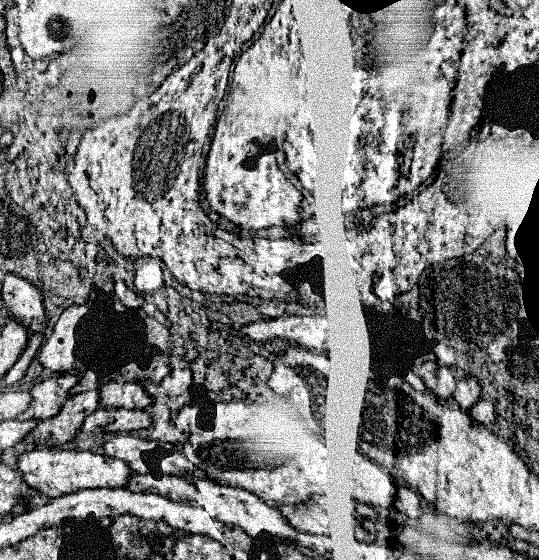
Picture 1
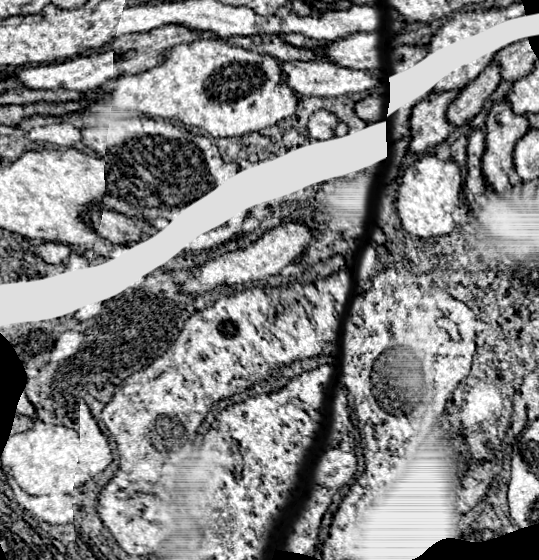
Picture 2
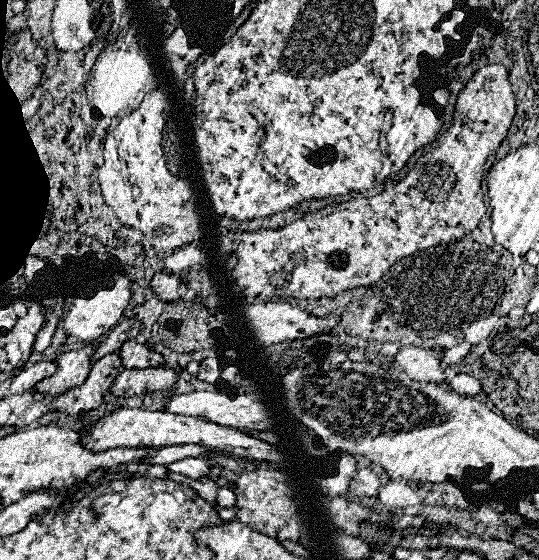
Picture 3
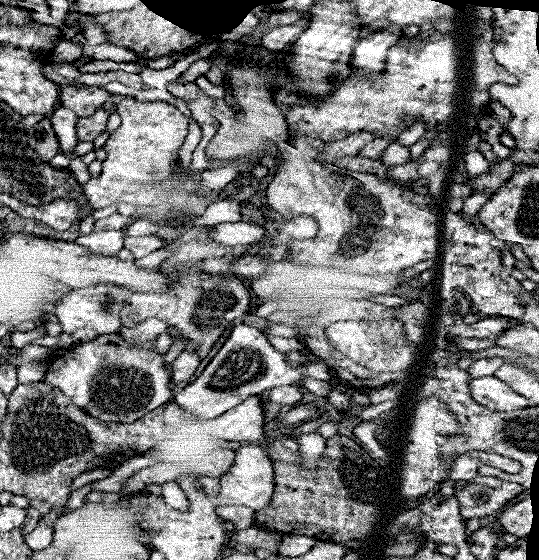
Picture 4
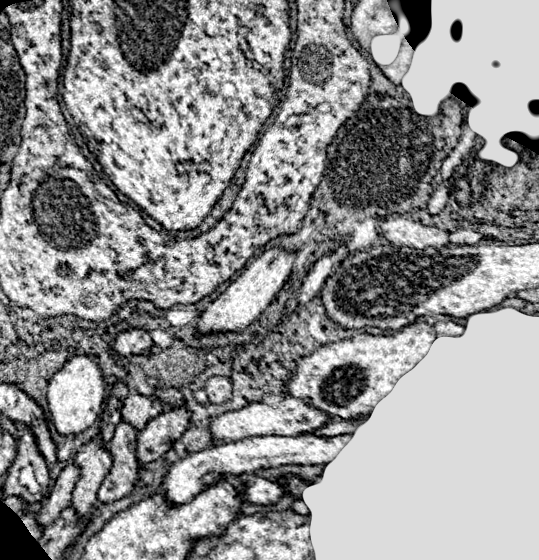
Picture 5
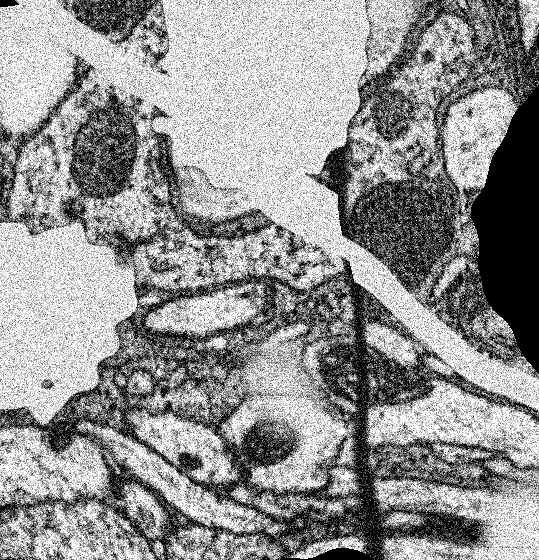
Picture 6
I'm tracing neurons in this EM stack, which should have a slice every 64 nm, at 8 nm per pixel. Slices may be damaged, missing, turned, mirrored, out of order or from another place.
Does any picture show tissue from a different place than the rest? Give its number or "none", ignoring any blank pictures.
4

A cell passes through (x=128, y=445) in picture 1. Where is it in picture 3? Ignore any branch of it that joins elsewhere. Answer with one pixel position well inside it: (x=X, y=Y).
(x=230, y=410)

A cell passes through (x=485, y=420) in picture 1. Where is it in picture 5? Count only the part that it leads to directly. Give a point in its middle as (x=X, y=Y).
(x=465, y=237)

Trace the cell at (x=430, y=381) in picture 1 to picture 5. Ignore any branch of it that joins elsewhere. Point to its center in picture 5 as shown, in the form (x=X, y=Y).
(x=413, y=234)

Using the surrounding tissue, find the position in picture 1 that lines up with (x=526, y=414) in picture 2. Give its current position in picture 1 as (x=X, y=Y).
(x=49, y=64)

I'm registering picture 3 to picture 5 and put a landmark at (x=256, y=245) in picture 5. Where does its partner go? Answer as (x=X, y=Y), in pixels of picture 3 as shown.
(x=272, y=291)

